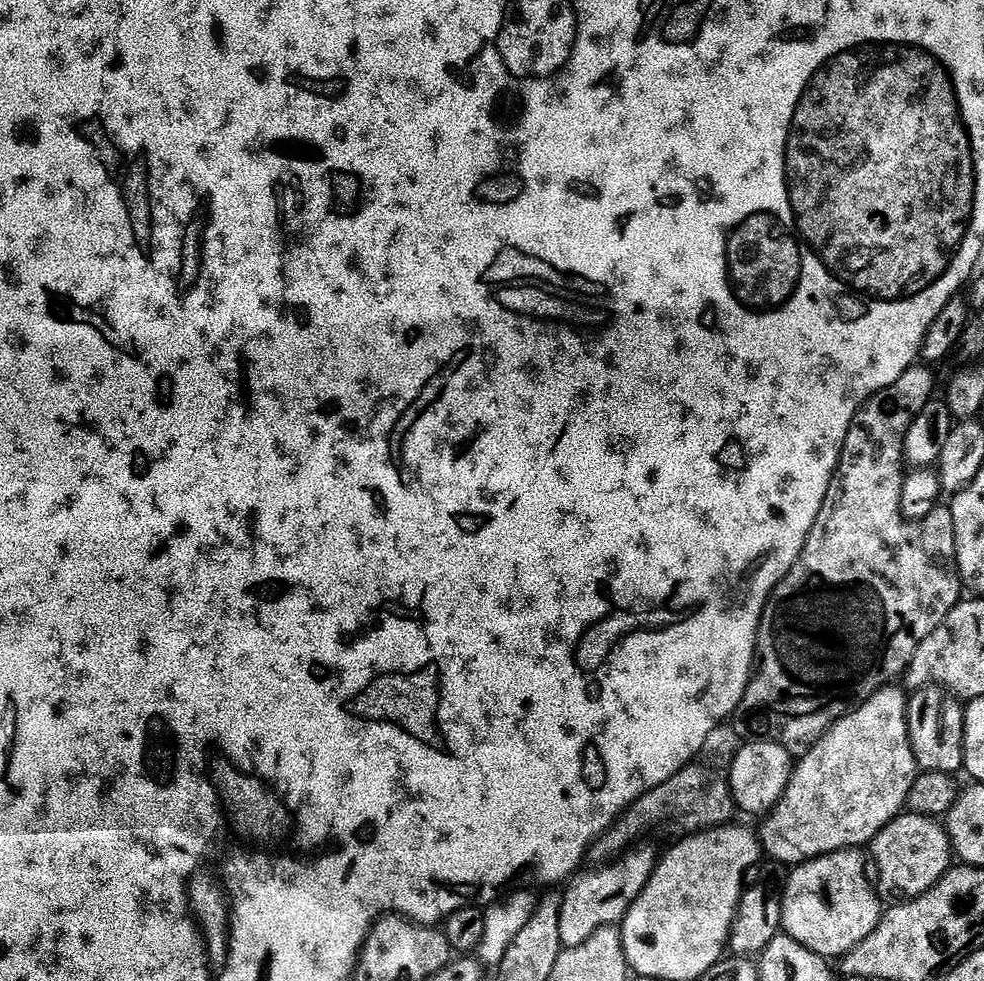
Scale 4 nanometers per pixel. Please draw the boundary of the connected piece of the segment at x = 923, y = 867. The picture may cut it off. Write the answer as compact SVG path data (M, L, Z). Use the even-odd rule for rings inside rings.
M915 814L897 816L877 834L876 839L870 845L870 851L872 851L873 858L876 859L876 872L880 875L878 895L884 902L900 902L905 898L926 894L926 890L933 888L954 864L952 840L948 836L948 829L939 819L931 816Z

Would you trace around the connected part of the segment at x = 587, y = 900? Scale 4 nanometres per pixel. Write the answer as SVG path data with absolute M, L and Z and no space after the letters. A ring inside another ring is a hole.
M633 847L623 853L611 866L596 866L593 872L581 871L567 885L569 888L562 892L558 922L558 934L564 948L582 946L582 942L586 942L586 938L590 938L594 930L611 928L623 921L630 906L642 894L646 882L650 882L658 863L658 852L652 848L640 847ZM612 866L613 868L608 868Z

